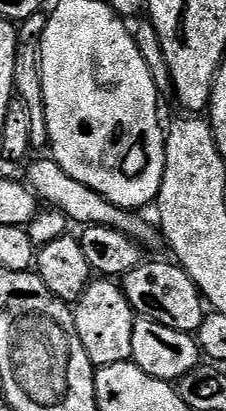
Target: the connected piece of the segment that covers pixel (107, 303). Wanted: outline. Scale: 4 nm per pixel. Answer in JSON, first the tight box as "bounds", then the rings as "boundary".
{"bounds":[72,278,136,368],"boundary":[[[110,278],[91,279],[90,285],[72,308],[76,322],[76,334],[84,342],[84,350],[98,368],[130,360],[132,354],[132,330],[136,313],[122,292],[121,283]]]}

